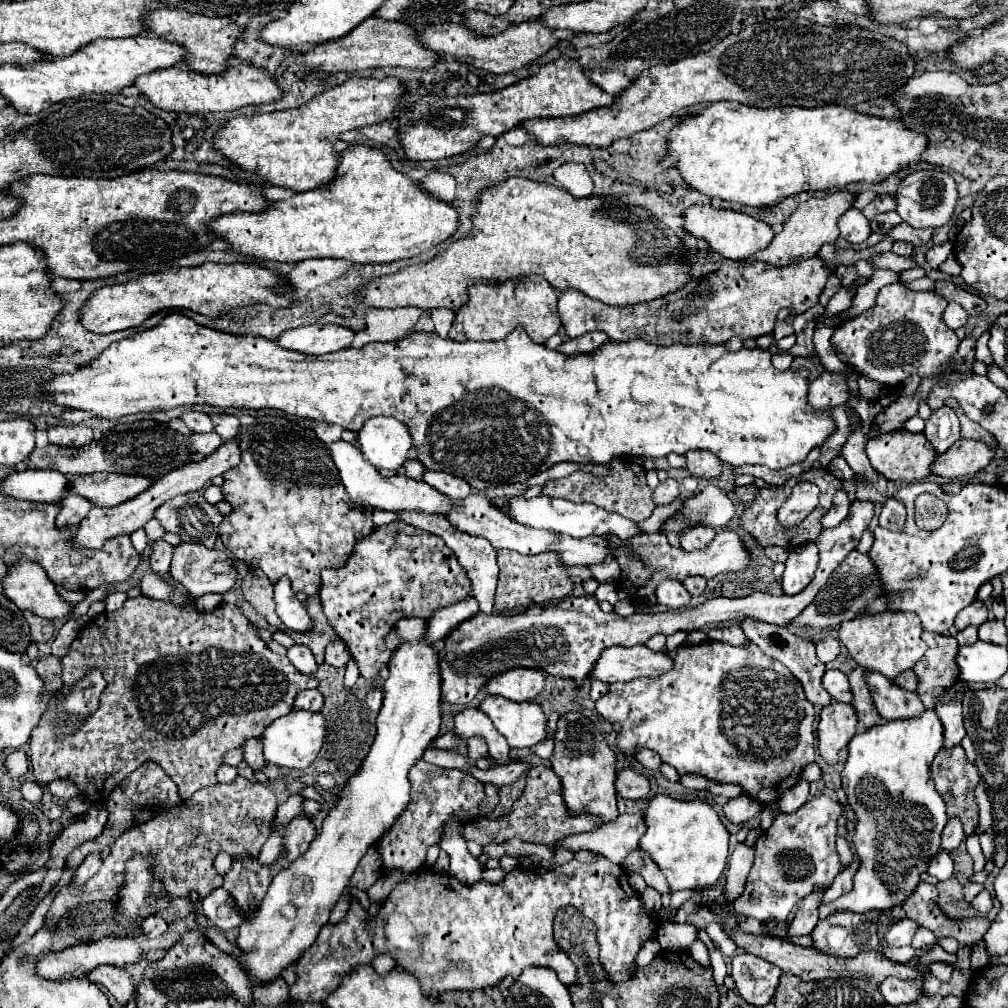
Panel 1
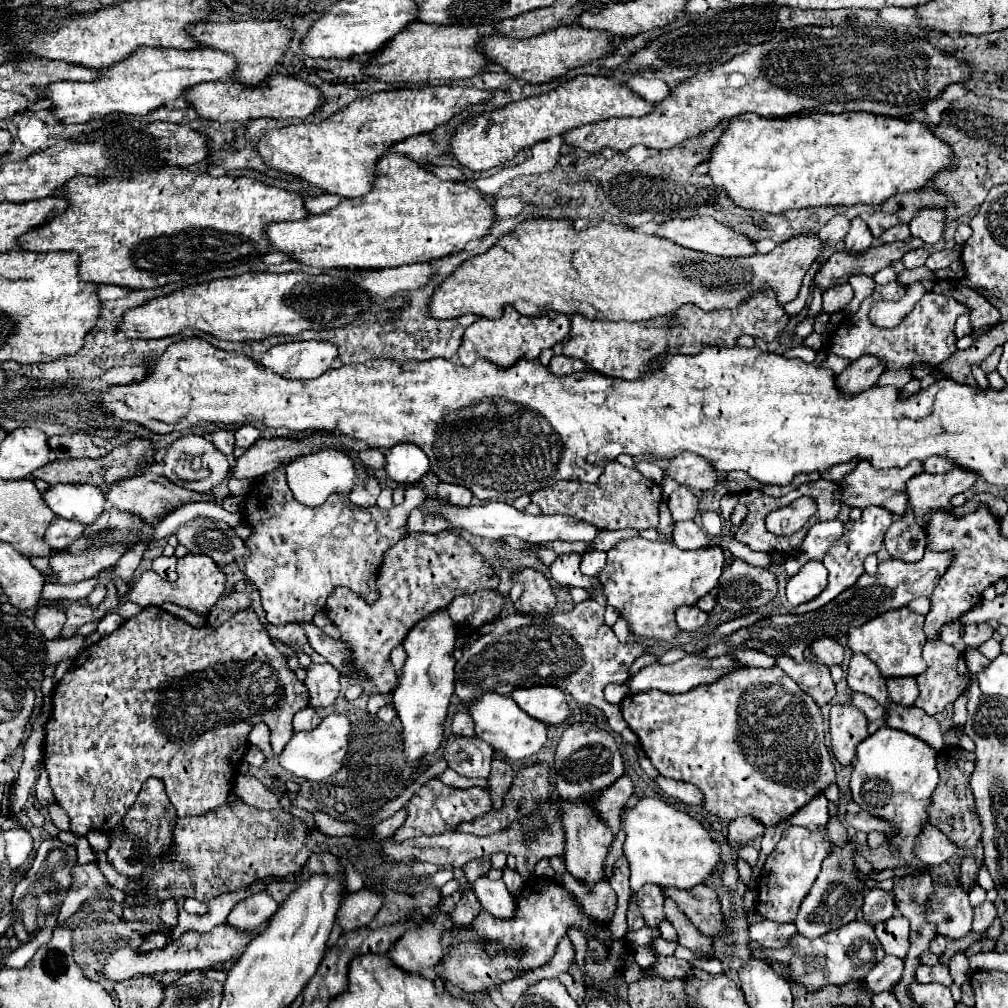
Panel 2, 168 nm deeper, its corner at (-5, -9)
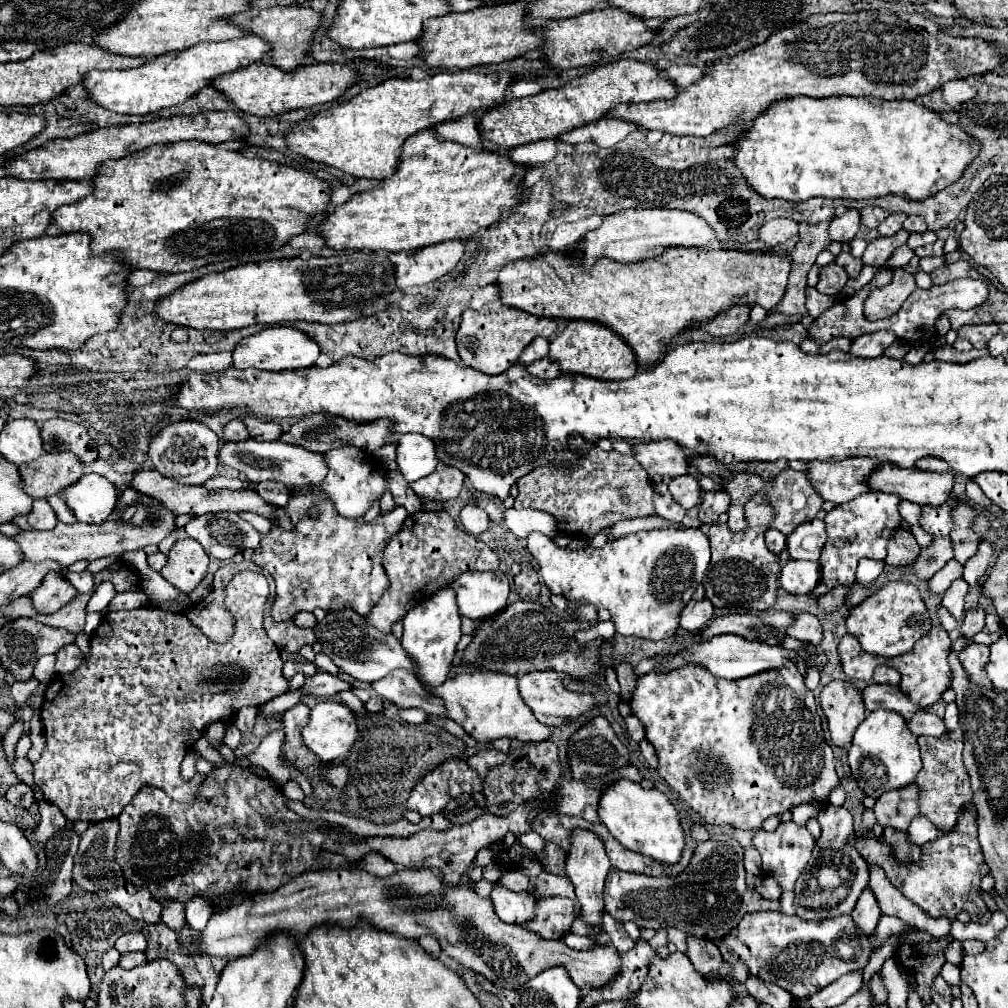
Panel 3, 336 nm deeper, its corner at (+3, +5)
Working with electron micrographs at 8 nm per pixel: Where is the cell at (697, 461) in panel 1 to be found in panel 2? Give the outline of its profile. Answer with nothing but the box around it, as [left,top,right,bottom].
[663,454,717,492]

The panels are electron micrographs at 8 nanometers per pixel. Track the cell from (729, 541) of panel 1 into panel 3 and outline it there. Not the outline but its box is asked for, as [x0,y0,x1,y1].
[527,528,709,640]

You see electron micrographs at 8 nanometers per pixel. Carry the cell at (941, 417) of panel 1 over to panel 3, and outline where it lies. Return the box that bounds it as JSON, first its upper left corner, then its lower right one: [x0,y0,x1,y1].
[915,458,949,472]

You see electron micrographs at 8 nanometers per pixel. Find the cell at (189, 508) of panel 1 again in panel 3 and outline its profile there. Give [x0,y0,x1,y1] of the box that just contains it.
[183,512,261,560]

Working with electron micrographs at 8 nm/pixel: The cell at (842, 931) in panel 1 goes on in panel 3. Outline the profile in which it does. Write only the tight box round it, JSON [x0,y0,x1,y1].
[719,912,871,998]

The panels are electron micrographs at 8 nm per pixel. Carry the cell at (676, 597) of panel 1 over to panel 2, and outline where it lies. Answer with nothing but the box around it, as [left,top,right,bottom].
[677,606,709,632]

